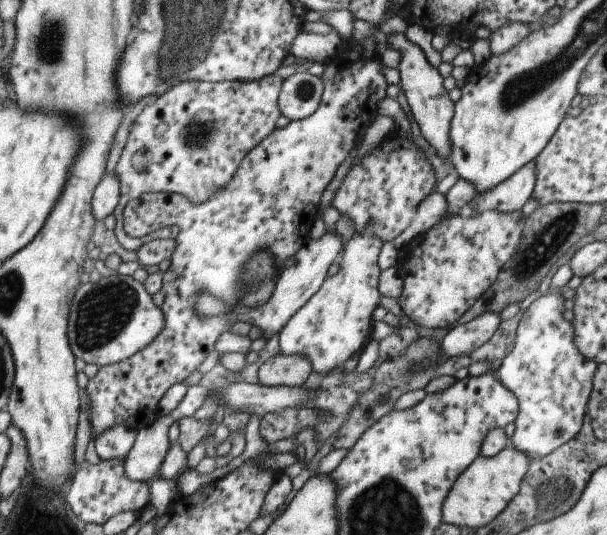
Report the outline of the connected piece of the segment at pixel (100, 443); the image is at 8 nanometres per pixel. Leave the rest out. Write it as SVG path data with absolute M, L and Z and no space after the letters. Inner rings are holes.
M115 425L95 438L95 448L101 460L125 460L136 439L137 429L132 425Z

